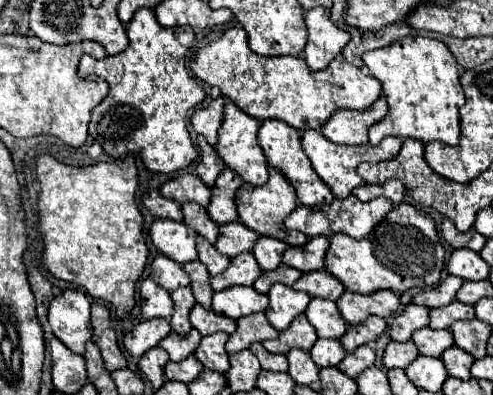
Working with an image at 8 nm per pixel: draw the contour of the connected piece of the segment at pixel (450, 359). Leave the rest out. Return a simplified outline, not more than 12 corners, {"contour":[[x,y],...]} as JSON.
{"contour":[[457,345],[443,353],[451,377],[471,379],[475,359]]}

